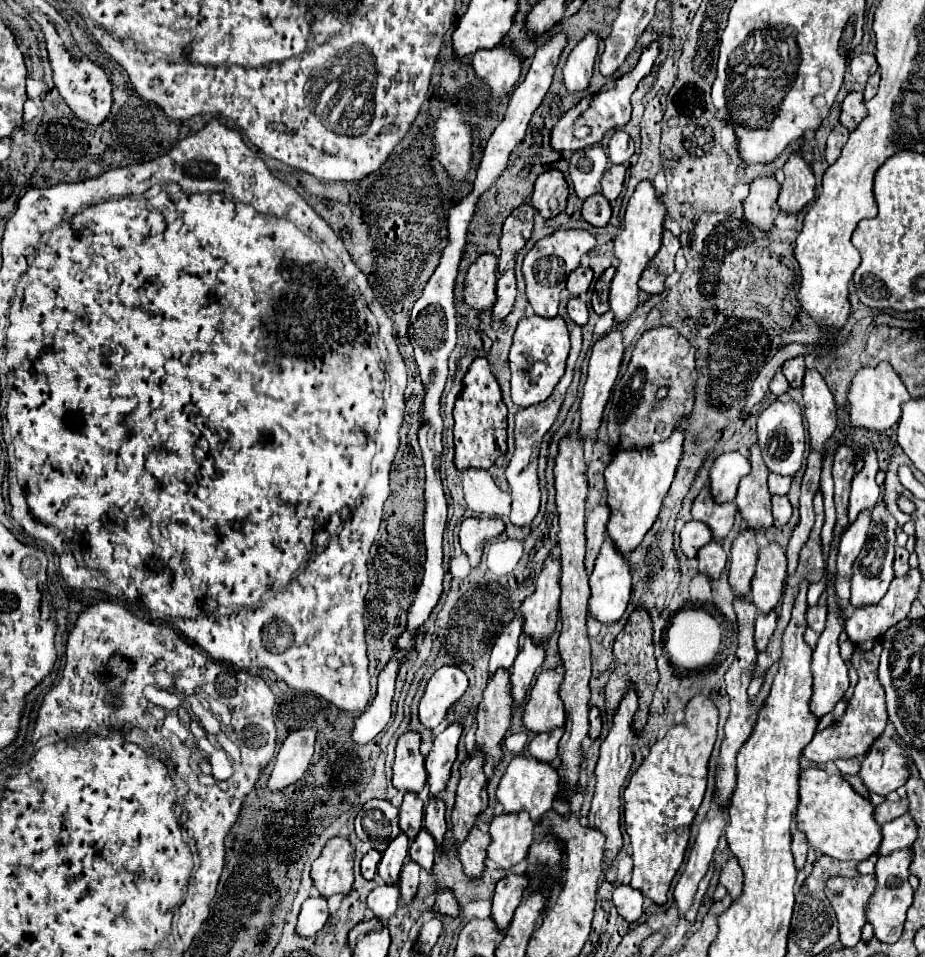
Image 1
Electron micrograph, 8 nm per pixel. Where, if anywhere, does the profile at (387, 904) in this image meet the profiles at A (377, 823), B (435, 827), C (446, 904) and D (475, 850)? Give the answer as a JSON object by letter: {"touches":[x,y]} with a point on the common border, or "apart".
{"A":"apart","B":"apart","C":"apart","D":"apart"}

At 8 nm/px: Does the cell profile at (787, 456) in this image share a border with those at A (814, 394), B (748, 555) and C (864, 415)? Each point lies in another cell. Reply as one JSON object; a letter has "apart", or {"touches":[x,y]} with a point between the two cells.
{"A":{"touches":[803,421]},"B":"apart","C":"apart"}

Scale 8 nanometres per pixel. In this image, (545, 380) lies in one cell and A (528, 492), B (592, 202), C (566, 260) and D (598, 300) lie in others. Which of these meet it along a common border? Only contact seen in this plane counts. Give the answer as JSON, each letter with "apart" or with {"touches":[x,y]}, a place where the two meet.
{"A":{"touches":[558,380]},"B":"apart","C":{"touches":[545,317]},"D":"apart"}

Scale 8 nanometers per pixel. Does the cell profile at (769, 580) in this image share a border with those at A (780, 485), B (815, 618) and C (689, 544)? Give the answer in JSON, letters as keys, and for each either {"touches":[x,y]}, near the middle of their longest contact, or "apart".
{"A":"apart","B":"apart","C":"apart"}

